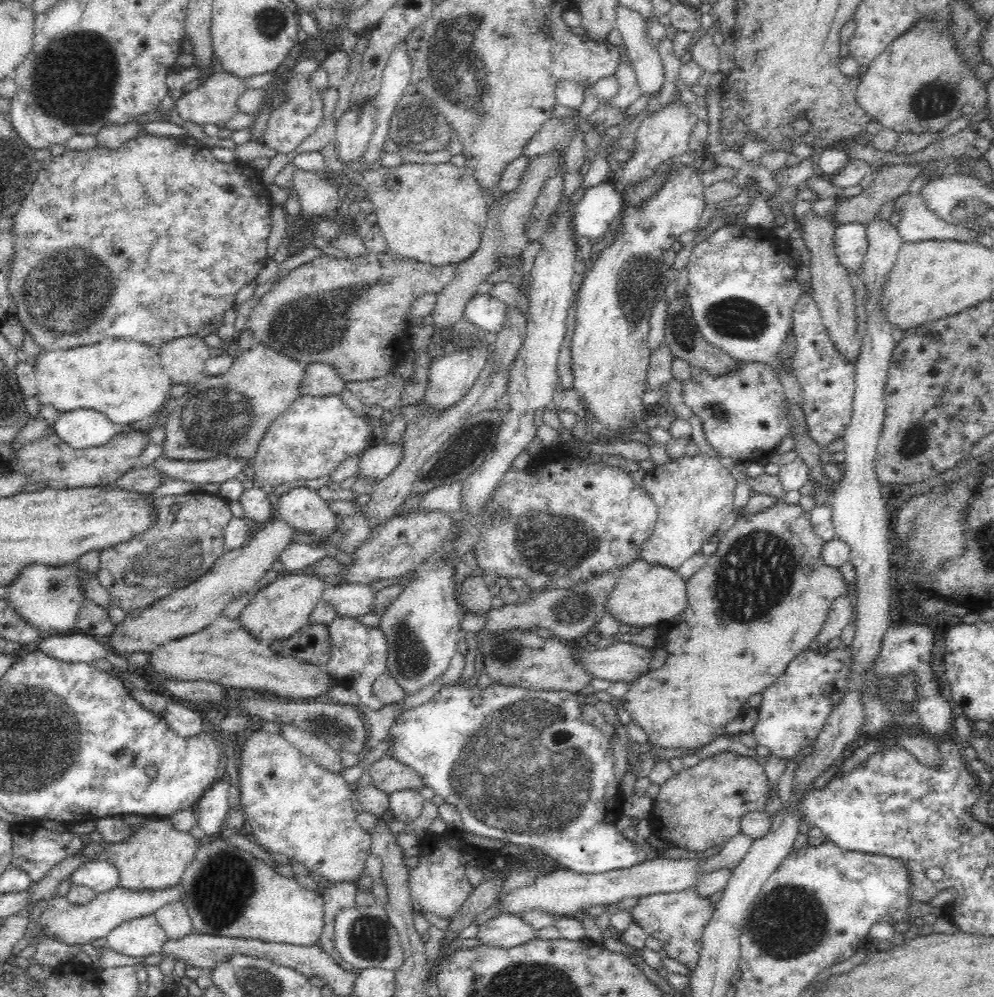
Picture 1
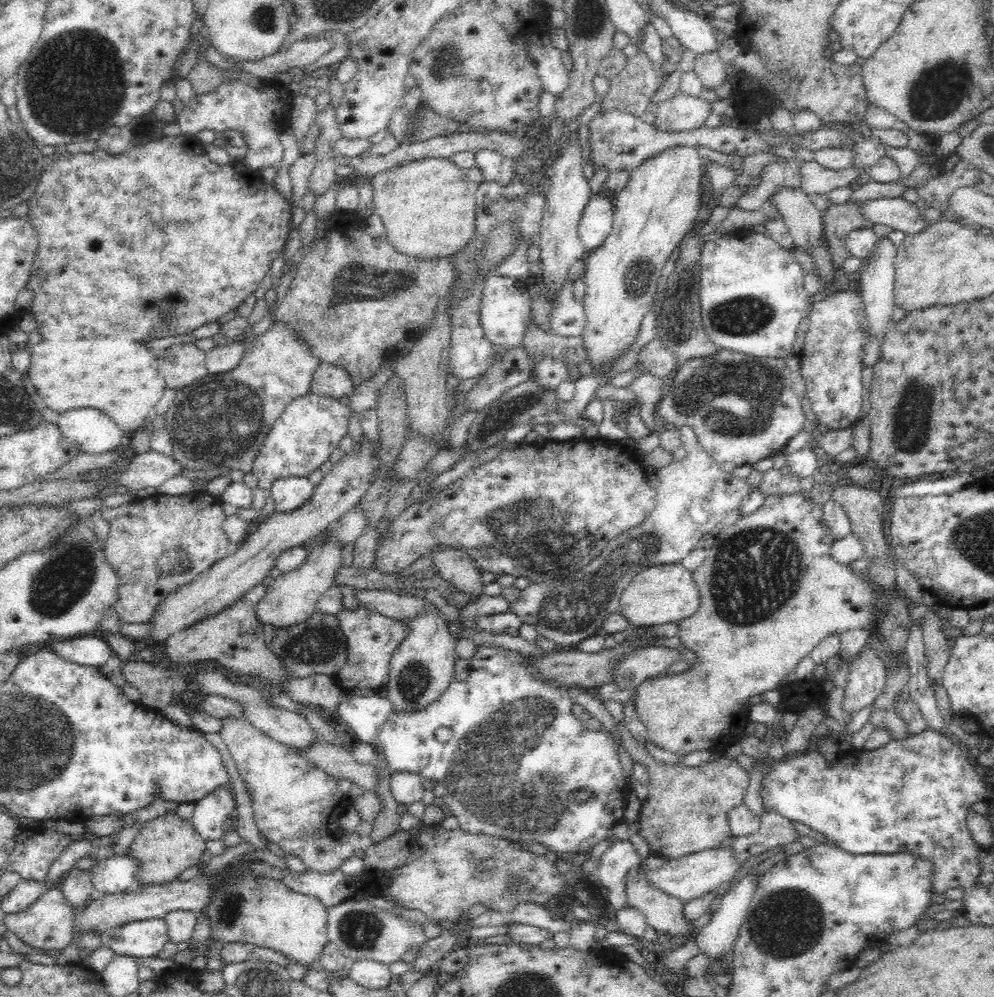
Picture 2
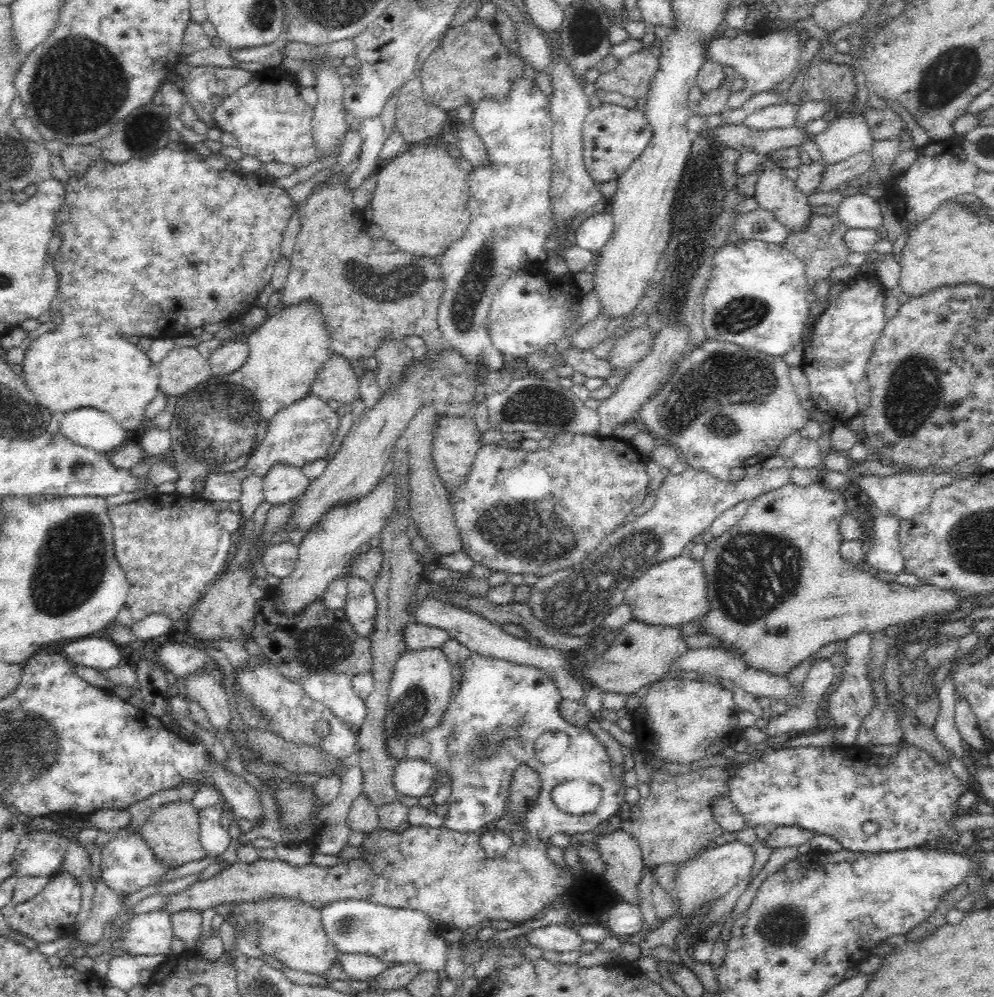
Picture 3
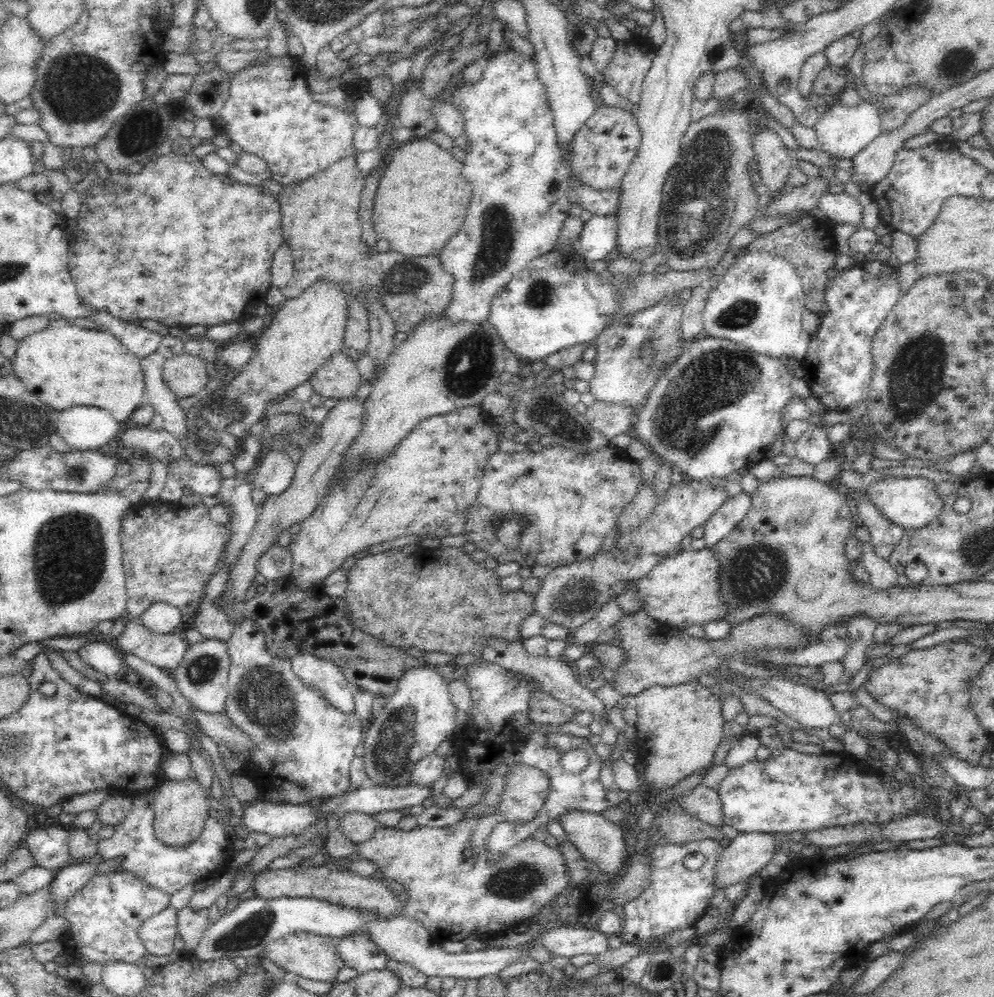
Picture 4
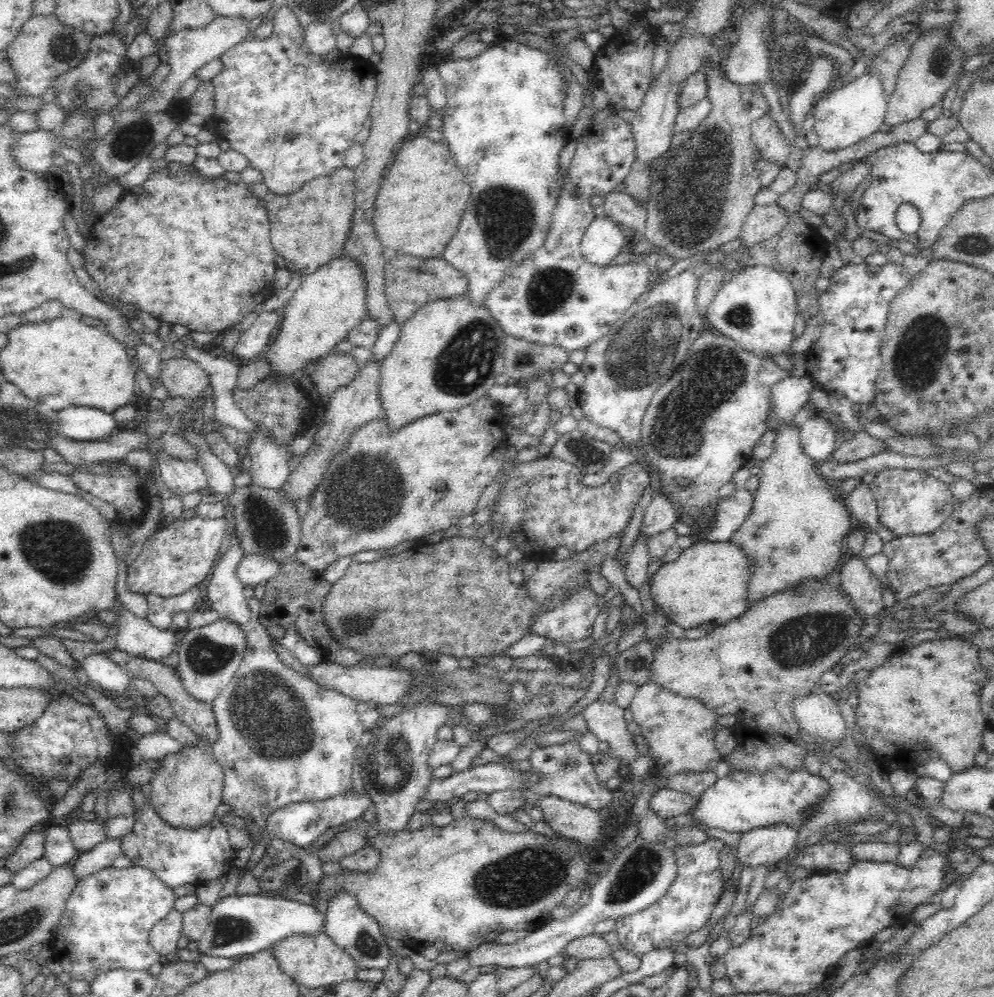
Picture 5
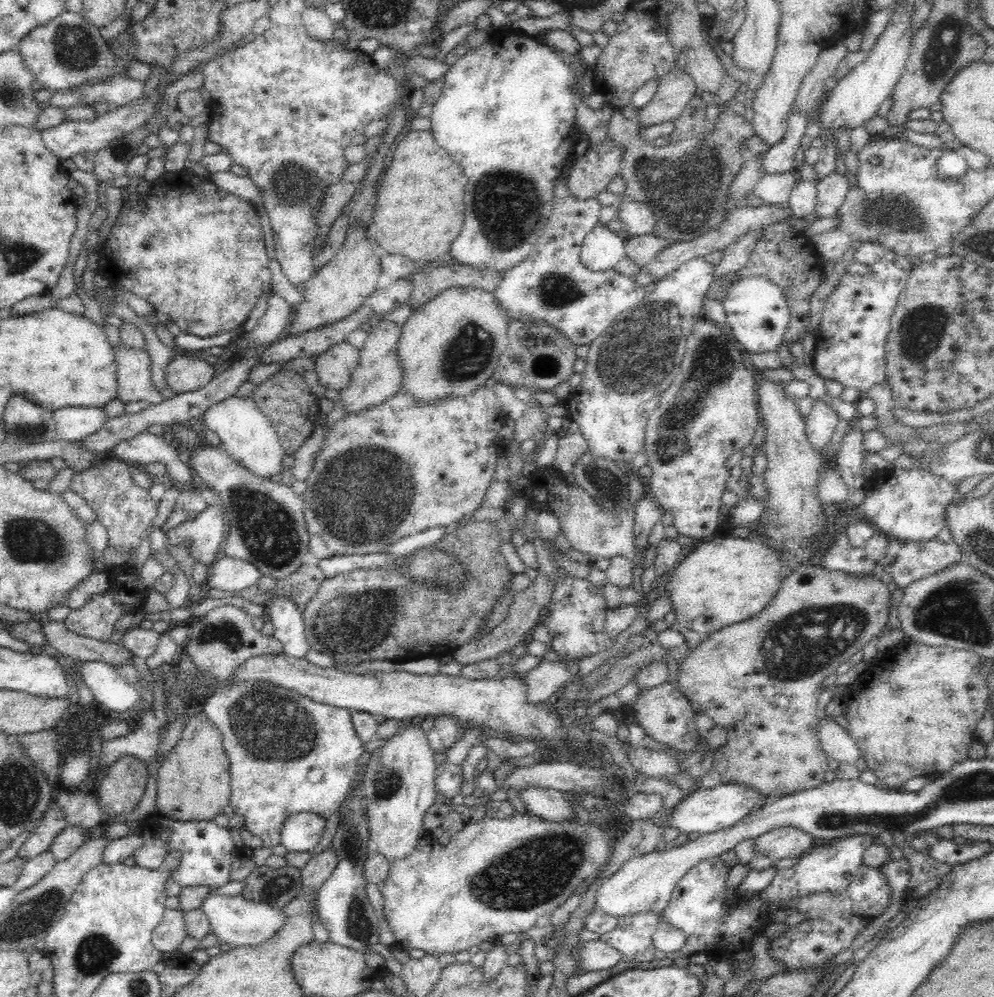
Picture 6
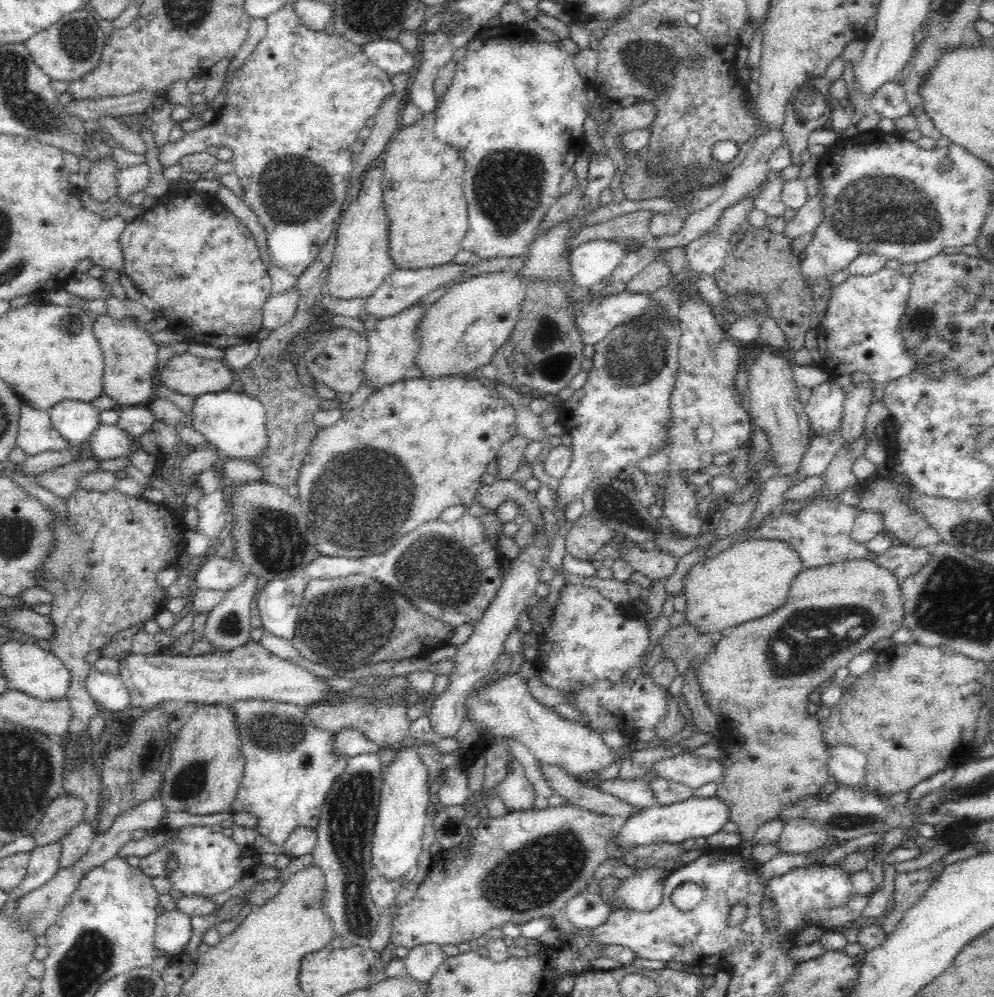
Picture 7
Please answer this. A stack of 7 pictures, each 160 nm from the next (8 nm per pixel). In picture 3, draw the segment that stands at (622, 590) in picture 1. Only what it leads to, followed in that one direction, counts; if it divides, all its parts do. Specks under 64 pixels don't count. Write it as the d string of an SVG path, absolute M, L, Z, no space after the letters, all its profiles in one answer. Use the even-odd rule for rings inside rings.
M681 555L652 564L646 572L631 580L624 592L624 598L632 609L634 620L674 628L696 621L710 610L702 562L693 557Z

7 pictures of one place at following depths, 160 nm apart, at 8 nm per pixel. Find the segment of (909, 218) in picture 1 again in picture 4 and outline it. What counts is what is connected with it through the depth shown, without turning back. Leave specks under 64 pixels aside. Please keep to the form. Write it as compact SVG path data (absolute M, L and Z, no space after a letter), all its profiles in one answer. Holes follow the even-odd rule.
M846 192L824 193L818 198L816 207L824 213L825 220L832 220L838 226L861 225L862 223L860 203Z

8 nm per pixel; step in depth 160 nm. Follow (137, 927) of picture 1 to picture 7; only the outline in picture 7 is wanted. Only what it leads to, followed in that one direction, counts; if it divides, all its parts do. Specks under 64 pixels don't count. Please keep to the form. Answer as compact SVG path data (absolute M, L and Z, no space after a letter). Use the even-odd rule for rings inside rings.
M176 909L164 911L156 920L155 945L167 957L184 953L193 933L191 918Z

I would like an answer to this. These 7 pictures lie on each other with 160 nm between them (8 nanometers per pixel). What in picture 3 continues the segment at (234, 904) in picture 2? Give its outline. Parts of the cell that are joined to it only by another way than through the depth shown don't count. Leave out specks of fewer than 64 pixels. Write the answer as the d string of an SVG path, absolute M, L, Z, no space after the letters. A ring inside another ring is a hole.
M270 898L264 902L238 903L228 920L236 931L240 931L251 923L258 923L262 927L259 940L260 951L280 961L291 970L327 976L331 967L341 956L336 945L325 934L320 910L300 900Z

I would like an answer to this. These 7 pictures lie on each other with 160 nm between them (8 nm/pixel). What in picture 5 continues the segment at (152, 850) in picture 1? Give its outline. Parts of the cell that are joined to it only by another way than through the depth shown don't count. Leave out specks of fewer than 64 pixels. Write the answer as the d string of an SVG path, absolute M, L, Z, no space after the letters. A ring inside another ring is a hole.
M198 735L196 744L183 745L177 752L166 754L162 759L163 771L158 775L151 786L151 803L164 822L174 826L200 828L212 822L215 818L216 807L223 803L223 766L217 763L213 755L213 745Z

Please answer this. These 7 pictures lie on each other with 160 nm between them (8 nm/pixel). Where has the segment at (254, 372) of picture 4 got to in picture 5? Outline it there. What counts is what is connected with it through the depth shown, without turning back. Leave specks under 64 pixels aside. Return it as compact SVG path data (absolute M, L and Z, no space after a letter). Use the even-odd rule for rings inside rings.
M350 256L332 258L304 276L300 288L290 297L284 310L282 326L274 342L261 357L271 364L271 374L297 375L310 360L328 355L340 340L366 315L366 285L361 264Z

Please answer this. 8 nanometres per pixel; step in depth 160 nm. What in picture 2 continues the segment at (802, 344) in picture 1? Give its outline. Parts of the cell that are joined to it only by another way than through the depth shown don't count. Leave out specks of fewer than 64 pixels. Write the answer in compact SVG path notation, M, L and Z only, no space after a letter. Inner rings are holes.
M857 289L836 291L808 308L807 318L809 328L804 347L798 354L805 394L811 400L812 410L820 424L826 425L829 430L851 428L861 415L864 398L862 359L865 341L870 335L862 293Z

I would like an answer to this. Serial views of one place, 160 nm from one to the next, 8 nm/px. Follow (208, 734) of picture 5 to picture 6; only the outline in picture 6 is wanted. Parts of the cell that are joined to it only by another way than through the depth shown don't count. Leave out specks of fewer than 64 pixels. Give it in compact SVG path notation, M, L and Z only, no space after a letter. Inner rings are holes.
M44 617L40 618L40 627L42 633L46 637L46 642L52 648L56 648L59 654L70 656L73 660L83 662L86 661L102 661L108 664L131 664L133 654L120 642L108 643L108 641L96 640L85 636L80 636L76 632L72 632L66 628L64 621L46 620Z

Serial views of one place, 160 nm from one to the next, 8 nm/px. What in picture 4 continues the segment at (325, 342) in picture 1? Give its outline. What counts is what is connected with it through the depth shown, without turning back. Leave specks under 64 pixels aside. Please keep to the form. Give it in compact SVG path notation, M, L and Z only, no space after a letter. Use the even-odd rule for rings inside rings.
M352 154L332 163L328 168L298 184L284 185L283 191L276 195L276 199L280 203L282 244L286 244L290 248L293 258L293 275L281 290L283 298L291 299L298 296L304 288L308 288L316 280L331 280L336 284L342 284L344 292L351 294L342 346L343 348L354 348L361 353L367 350L369 343L368 311L359 294L362 288L375 287L378 289L380 300L394 319L395 328L400 332L408 333L412 328L416 328L422 320L440 316L445 312L451 301L455 283L455 278L444 270L437 256L408 256L398 254L395 250L378 253L365 248L361 239L361 223L359 222L359 204L364 176L365 173L358 168L354 154Z

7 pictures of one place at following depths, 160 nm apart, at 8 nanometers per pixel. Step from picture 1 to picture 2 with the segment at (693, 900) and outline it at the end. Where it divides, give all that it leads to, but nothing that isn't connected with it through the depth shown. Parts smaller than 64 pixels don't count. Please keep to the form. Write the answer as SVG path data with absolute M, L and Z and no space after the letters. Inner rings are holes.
M642 863L628 868L628 872L624 874L622 882L625 886L627 906L640 911L644 915L644 919L646 919L646 925L652 926L656 931L666 932L669 937L678 935L688 937L693 932L693 929L691 922L687 922L683 916L683 903L655 888L647 879L645 870L646 865Z

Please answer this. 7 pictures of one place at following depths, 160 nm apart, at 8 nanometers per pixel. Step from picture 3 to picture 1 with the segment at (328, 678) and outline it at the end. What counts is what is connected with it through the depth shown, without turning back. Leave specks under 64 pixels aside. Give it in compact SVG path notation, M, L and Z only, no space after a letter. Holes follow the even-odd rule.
M464 682L444 684L440 691L428 702L416 706L416 708L403 708L401 702L392 702L390 707L398 707L398 718L394 726L388 730L388 734L382 739L389 740L384 756L396 759L422 777L423 783L432 788L435 794L442 796L445 803L452 804L460 813L463 831L471 832L486 838L504 840L506 843L520 844L520 846L533 847L552 860L559 862L580 874L600 874L611 870L630 868L634 864L646 861L648 844L634 843L626 839L622 833L616 831L615 823L621 814L624 797L619 789L614 773L614 758L612 757L613 735L600 732L594 725L589 725L582 718L580 703L577 694L558 691L555 689L526 689L522 687L508 686L499 682L492 682L488 688L470 688Z

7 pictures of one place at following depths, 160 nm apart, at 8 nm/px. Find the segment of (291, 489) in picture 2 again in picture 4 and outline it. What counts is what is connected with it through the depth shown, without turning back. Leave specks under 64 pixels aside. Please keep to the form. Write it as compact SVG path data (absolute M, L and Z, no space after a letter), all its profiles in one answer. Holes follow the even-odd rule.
M270 450L258 463L255 480L251 484L268 496L280 495L292 483L295 474L294 462L280 450Z

